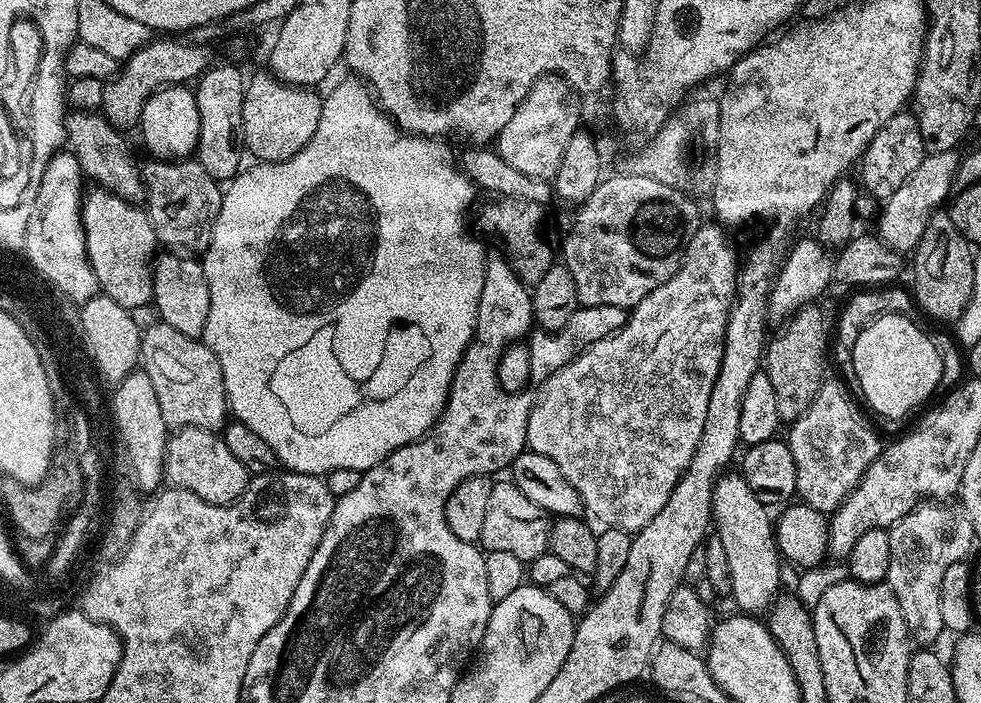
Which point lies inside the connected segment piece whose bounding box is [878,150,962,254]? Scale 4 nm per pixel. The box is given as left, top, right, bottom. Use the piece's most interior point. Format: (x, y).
(906, 212)

